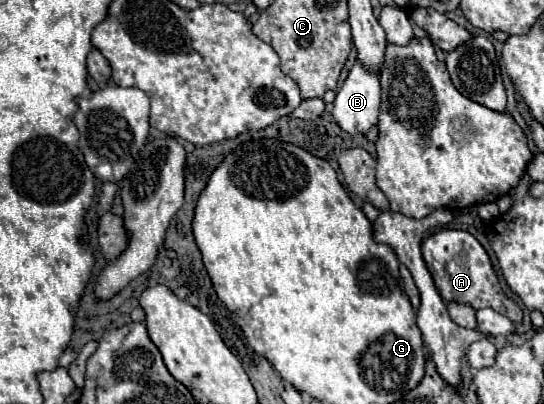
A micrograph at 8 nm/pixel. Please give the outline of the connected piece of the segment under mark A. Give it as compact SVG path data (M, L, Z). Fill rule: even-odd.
M443 229L423 241L421 253L445 303L467 303L475 311L491 307L497 313L509 317L513 323L523 321L525 309L513 297L507 297L503 293L487 251L471 233L457 229Z

